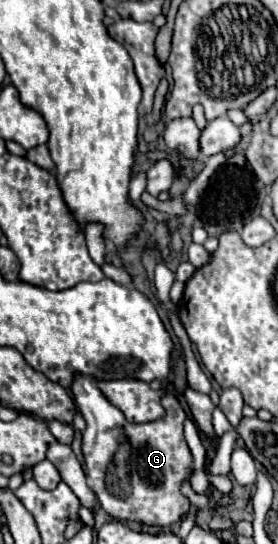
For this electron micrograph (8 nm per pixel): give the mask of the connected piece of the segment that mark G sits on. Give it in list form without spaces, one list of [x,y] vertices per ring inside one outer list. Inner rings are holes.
[[[75,372],[73,384],[71,384],[73,400],[83,414],[87,428],[83,432],[83,456],[85,456],[85,468],[89,476],[89,486],[95,492],[101,508],[113,516],[115,520],[129,520],[129,522],[141,522],[141,524],[157,524],[157,526],[171,526],[179,520],[183,520],[189,512],[189,500],[181,494],[179,486],[183,480],[189,480],[189,466],[191,466],[191,452],[183,438],[183,422],[187,414],[183,412],[181,404],[173,394],[163,394],[161,406],[165,408],[163,418],[135,424],[129,422],[119,408],[115,408],[97,388],[97,382],[85,374]]]

